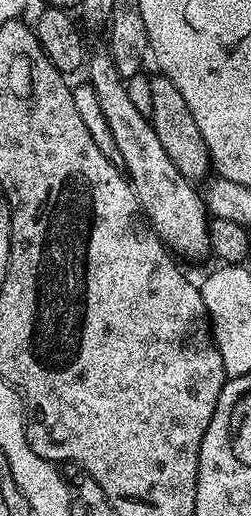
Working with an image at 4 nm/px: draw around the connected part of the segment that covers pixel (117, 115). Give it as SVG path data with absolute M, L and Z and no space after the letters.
M106 47L90 49L85 65L86 79L93 86L105 119L109 122L109 130L113 130L113 138L117 142L117 150L121 150L121 158L125 158L125 172L139 199L139 207L148 224L154 228L160 240L176 257L188 256L191 260L199 260L210 253L209 213L203 203L203 197L192 181L186 180L169 162L169 154L161 147L161 141L153 130L150 119L133 106L129 98L127 80L117 70L110 51Z

